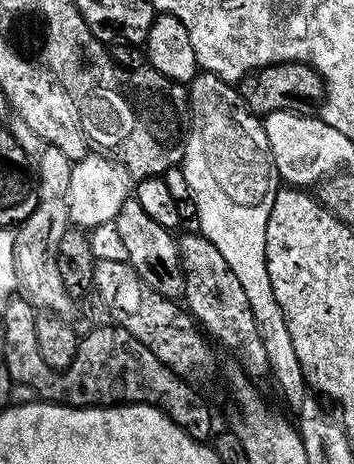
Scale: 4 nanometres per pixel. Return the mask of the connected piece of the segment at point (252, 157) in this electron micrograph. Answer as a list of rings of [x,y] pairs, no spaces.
[[[205,72],[205,82],[196,86],[197,95],[191,98],[197,108],[191,110],[193,131],[188,131],[189,143],[183,163],[185,182],[193,193],[193,202],[197,205],[197,218],[201,221],[199,233],[206,238],[227,260],[231,272],[239,279],[239,284],[255,284],[255,278],[271,276],[267,268],[267,224],[273,215],[277,203],[277,191],[282,187],[281,177],[277,174],[277,165],[269,151],[269,141],[262,119],[252,113],[248,106],[239,105],[239,94],[228,83],[218,90],[220,78]]]

